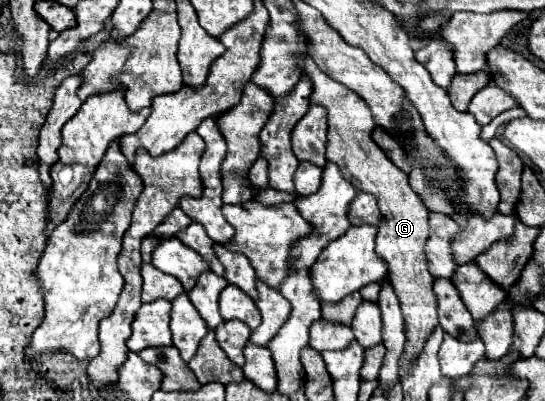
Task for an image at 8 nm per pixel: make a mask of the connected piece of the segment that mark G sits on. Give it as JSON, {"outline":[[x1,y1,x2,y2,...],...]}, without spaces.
{"outline":[[311,58,303,60,305,68,303,74,309,76,313,80,313,94,311,94,311,102,315,104,323,104,329,110,329,134,327,134,327,160,337,164,341,168,341,174,345,178,349,178,353,182,353,186,361,192,369,192,377,198,383,221,379,224,379,232,377,232,377,254,389,264,389,282,395,288,395,294,401,302,401,310,405,316,405,324,407,324,407,342,405,342,405,350,401,354,399,360,399,372,409,370,409,360,413,360,413,356,417,356,417,352,421,352,421,348,425,346,425,340,429,338,429,332,433,332,433,328,437,328,437,298,433,294,433,276,427,270,427,258,425,258,425,240,429,238,429,210,425,210,421,198,413,192,413,188,407,182,407,174,401,172,387,156,385,152,373,142,371,132,375,128,373,116,369,112,369,106,363,104,363,100,349,92,349,88,345,88,343,84,331,80,325,72,321,72,317,68,317,64]]}

